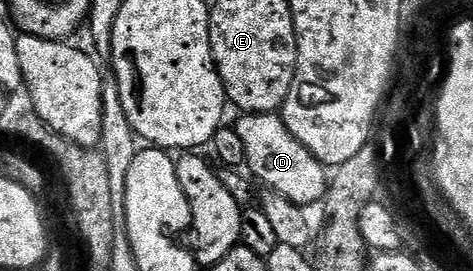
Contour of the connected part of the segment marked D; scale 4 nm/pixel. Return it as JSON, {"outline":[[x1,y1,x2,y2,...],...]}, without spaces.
{"outline":[[248,113,240,116,234,129,245,147,246,168,255,172,256,182,264,181,272,193,279,193,295,205,310,207,327,195,329,173,322,163,285,127,282,116,274,113]]}

